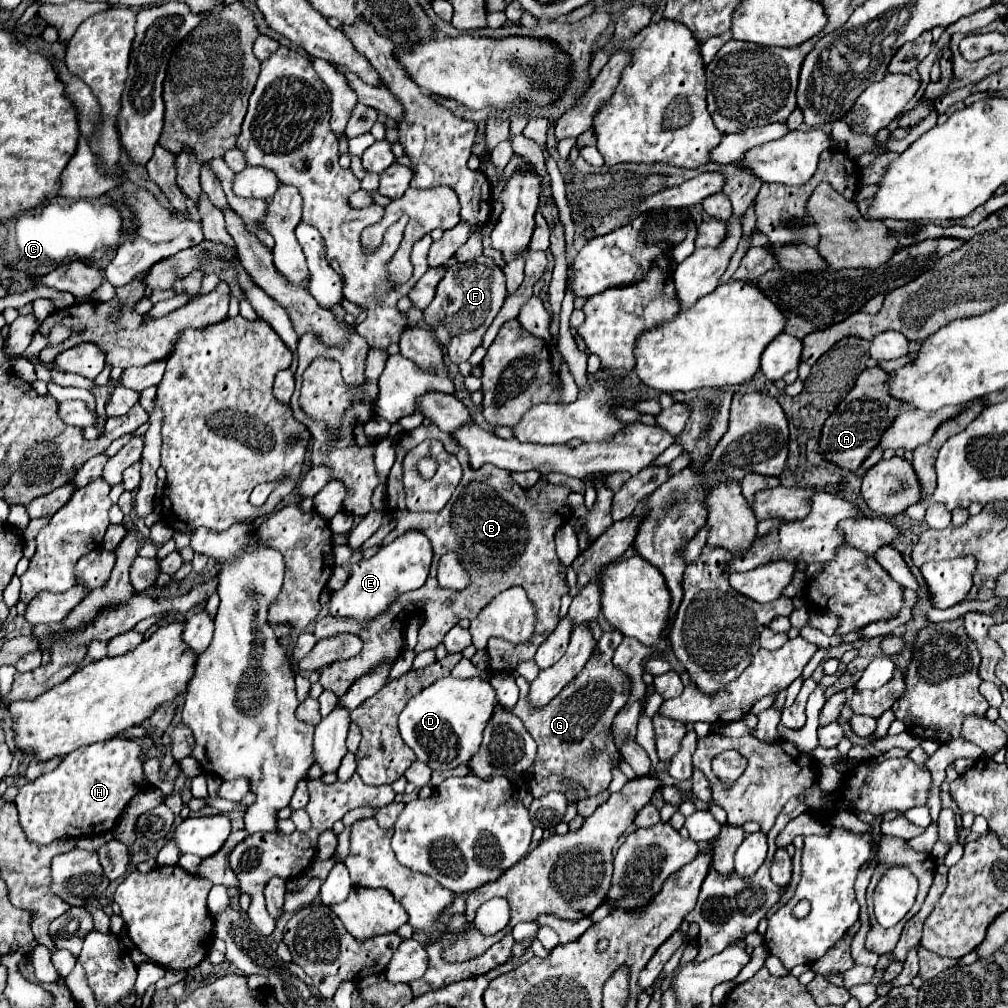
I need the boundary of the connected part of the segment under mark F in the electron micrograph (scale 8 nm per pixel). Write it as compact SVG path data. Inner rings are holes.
M478 257L468 263L456 263L446 269L436 287L434 301L424 309L424 321L444 345L448 359L458 365L468 361L474 349L482 343L482 335L492 325L506 299L506 279L502 269L490 257Z

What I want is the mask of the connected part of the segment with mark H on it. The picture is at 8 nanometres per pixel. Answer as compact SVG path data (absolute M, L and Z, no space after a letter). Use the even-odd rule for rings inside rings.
M124 737L98 741L98 743L92 743L92 745L86 745L68 753L54 771L44 773L36 781L20 787L14 799L26 837L34 843L50 843L60 837L78 839L78 837L110 831L116 819L120 817L122 809L130 803L130 799L148 785L144 783L146 781L144 769L142 769L144 759L146 759L146 753L142 751L142 747L134 739L124 739Z

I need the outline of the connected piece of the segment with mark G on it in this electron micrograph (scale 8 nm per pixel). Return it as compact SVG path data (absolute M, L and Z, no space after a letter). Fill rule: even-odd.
M620 631L604 633L598 641L598 655L588 661L588 665L578 673L574 681L570 681L558 697L554 697L546 707L532 709L526 699L526 689L530 689L530 683L526 679L518 679L520 687L520 701L512 709L526 725L528 733L538 743L538 755L532 765L532 769L526 771L526 779L530 785L532 795L546 795L550 791L566 793L566 797L572 801L572 793L566 789L562 779L570 779L574 785L580 785L588 797L598 795L608 789L612 781L612 769L620 765L622 757L615 747L612 737L606 740L606 747L594 761L588 761L586 749L592 745L592 739L598 735L598 731L612 727L614 715L626 705L632 681L626 673L614 667L612 655L616 647L622 643L624 635Z

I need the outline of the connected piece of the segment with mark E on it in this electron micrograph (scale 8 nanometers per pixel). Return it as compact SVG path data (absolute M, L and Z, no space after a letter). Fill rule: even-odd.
M420 531L404 533L390 545L382 545L374 557L362 559L352 567L346 585L340 591L332 593L330 615L350 617L358 621L362 627L368 625L378 615L386 613L398 595L420 589L426 583L430 563L432 563L432 547L428 537L424 537Z

